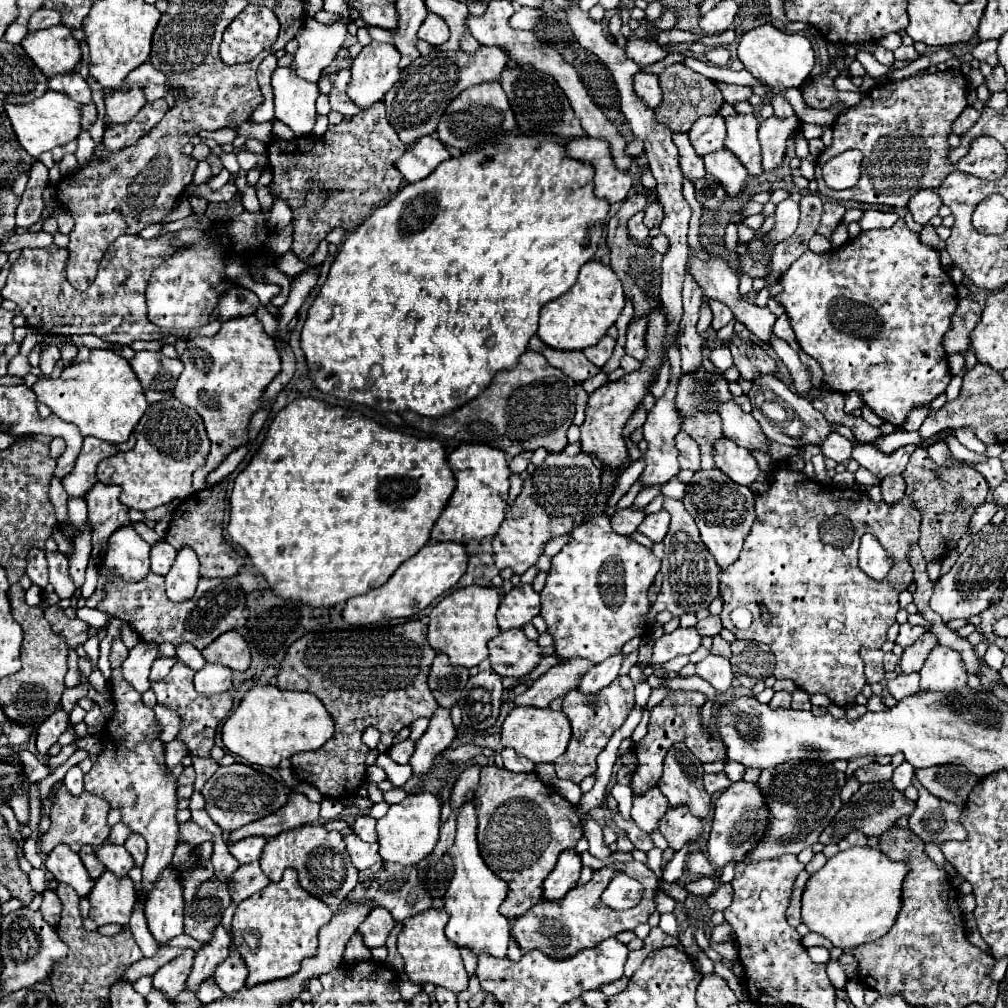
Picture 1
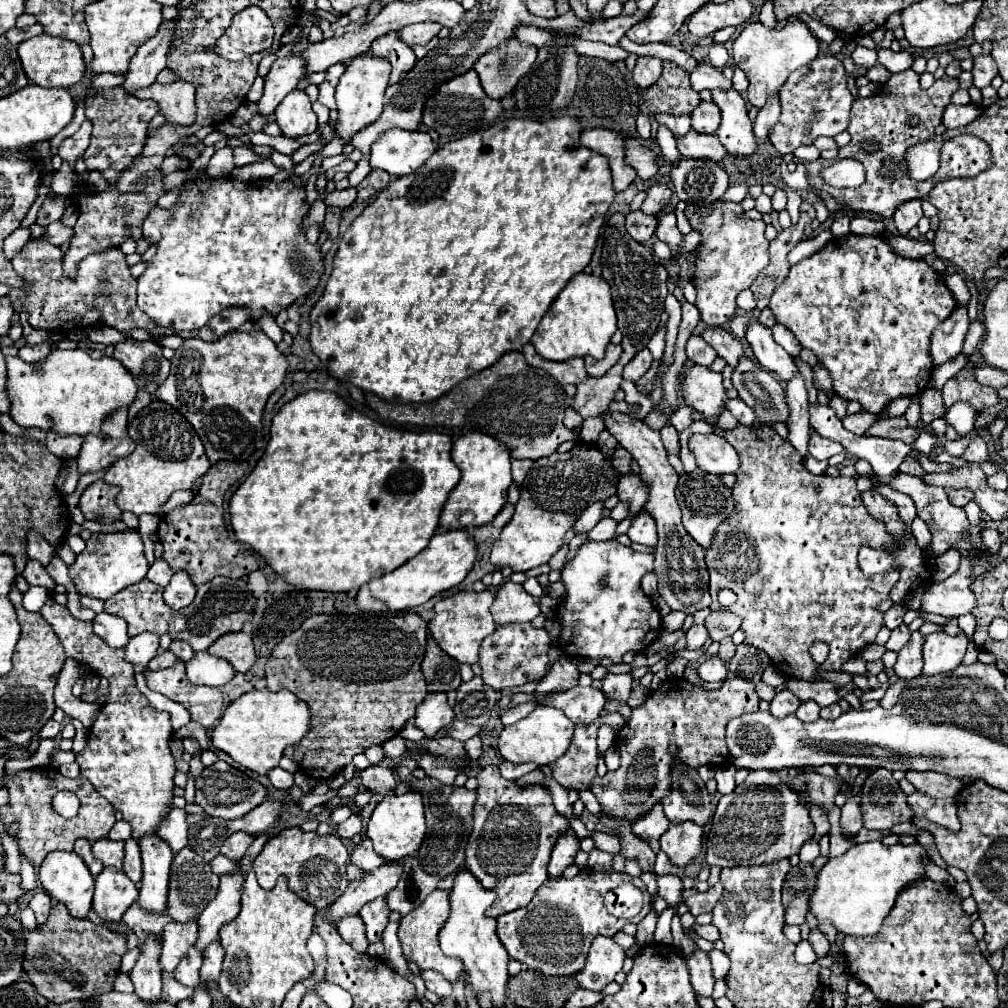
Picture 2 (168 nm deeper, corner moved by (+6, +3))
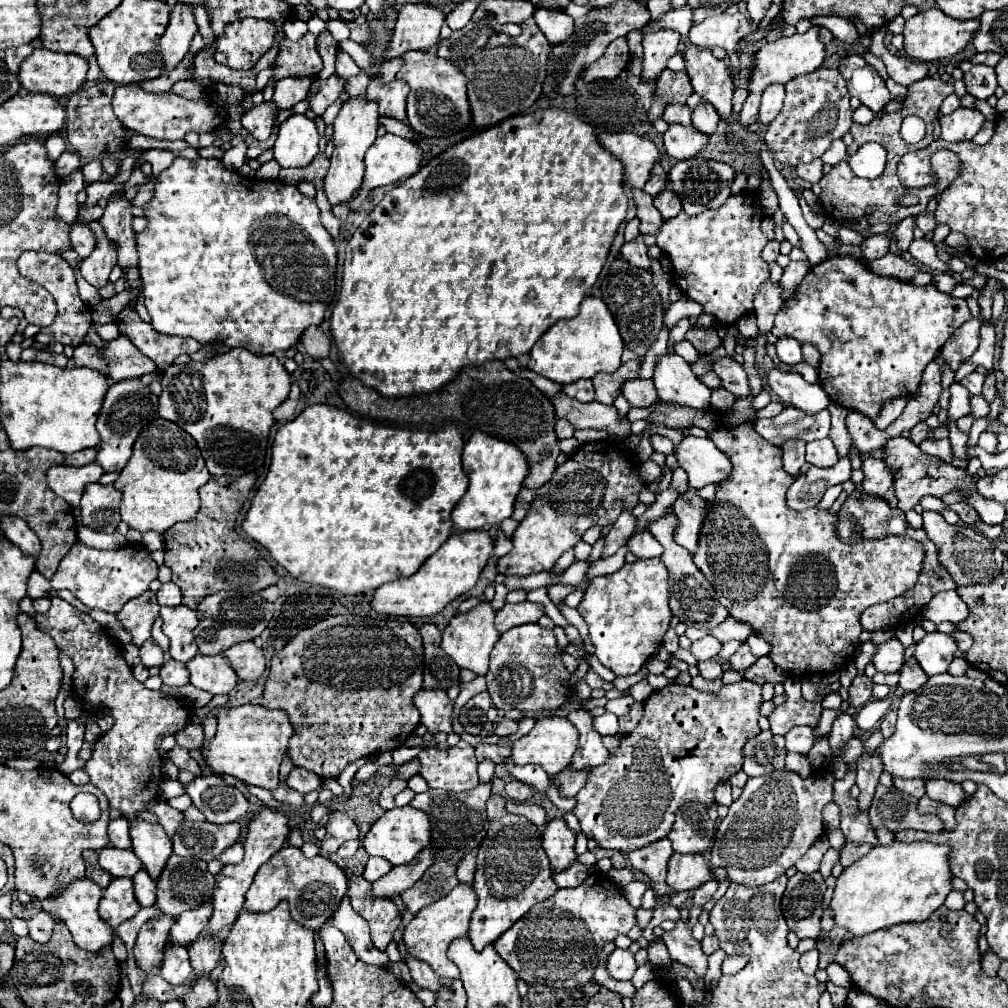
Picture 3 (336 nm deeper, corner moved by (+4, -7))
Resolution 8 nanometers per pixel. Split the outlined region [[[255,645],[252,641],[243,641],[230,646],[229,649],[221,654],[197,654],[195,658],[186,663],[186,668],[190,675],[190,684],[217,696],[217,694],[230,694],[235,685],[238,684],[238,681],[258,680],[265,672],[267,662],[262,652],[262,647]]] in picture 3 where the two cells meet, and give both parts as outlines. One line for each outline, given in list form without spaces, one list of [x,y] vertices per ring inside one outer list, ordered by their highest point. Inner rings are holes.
[[[243,641],[222,652],[237,674],[238,681],[258,680],[266,670],[267,662],[262,647],[255,645],[252,641]]]
[[[223,653],[216,655],[197,654],[186,663],[190,684],[217,696],[228,695],[238,684],[235,674]]]

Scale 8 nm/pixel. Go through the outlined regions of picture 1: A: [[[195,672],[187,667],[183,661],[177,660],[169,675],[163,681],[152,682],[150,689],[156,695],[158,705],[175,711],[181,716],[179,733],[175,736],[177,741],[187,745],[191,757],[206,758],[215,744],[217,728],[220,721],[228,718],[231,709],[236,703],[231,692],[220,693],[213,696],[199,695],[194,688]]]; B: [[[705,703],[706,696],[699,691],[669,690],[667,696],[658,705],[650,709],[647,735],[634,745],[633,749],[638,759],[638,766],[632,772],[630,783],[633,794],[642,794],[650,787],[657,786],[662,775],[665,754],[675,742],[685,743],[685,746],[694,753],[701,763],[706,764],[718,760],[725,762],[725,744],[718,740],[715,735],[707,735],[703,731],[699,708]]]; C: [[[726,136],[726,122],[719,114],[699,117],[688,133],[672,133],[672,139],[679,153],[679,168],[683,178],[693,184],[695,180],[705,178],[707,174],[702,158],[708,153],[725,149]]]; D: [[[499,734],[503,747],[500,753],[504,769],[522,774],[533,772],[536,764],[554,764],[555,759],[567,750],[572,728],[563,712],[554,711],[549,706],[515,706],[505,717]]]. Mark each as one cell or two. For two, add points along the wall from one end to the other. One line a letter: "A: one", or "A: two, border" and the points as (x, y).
A: one
B: one
C: two, border (688, 133), (687, 137), (690, 145), (701, 158)
D: two, border (503, 748), (511, 747), (535, 764)

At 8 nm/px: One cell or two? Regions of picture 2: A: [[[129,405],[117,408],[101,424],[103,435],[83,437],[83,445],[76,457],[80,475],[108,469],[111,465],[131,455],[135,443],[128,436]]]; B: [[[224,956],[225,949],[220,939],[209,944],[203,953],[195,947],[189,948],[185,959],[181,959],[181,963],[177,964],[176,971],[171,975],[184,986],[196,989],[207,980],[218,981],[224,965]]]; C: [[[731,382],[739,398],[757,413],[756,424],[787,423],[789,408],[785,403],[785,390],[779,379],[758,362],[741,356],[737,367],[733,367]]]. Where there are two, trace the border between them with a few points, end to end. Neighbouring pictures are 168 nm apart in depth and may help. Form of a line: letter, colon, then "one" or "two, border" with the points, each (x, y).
A: one
B: two, border (202, 953), (201, 965), (198, 969), (202, 982)
C: one

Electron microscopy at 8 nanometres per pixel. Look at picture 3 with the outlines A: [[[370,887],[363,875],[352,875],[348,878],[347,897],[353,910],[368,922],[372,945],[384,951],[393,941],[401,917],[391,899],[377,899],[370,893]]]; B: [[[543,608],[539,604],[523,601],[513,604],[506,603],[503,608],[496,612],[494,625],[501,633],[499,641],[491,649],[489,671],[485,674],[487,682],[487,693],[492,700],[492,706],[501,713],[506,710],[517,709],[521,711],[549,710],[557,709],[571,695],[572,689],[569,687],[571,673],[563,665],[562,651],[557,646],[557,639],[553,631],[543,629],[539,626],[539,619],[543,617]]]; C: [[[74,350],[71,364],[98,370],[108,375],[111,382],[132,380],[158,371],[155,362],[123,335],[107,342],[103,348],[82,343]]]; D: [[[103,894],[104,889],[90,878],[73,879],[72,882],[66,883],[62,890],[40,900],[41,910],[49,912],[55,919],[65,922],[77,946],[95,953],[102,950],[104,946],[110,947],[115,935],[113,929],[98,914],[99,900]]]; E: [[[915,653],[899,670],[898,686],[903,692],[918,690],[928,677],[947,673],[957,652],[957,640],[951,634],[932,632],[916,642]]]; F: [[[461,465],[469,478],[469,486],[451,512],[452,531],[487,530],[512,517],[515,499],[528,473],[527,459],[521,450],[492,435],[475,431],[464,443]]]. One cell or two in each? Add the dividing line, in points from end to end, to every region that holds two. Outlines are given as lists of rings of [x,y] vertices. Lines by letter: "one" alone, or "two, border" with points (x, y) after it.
A: one
B: two, border (537, 623), (528, 622), (515, 625), (501, 634)
C: two, border (101, 348), (99, 350), (99, 357), (103, 361), (104, 368), (108, 374)
D: one
E: two, border (912, 658), (920, 667), (927, 677)
F: one

